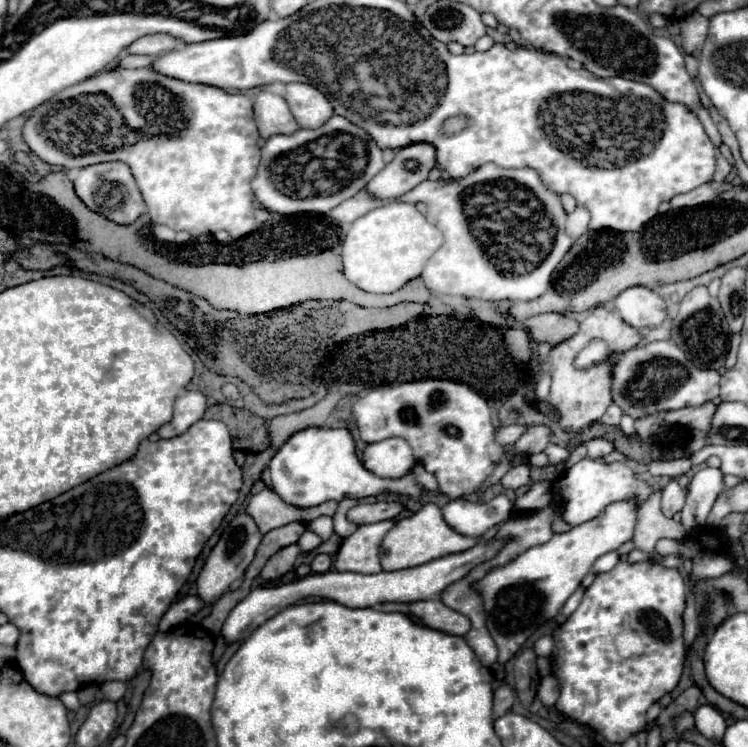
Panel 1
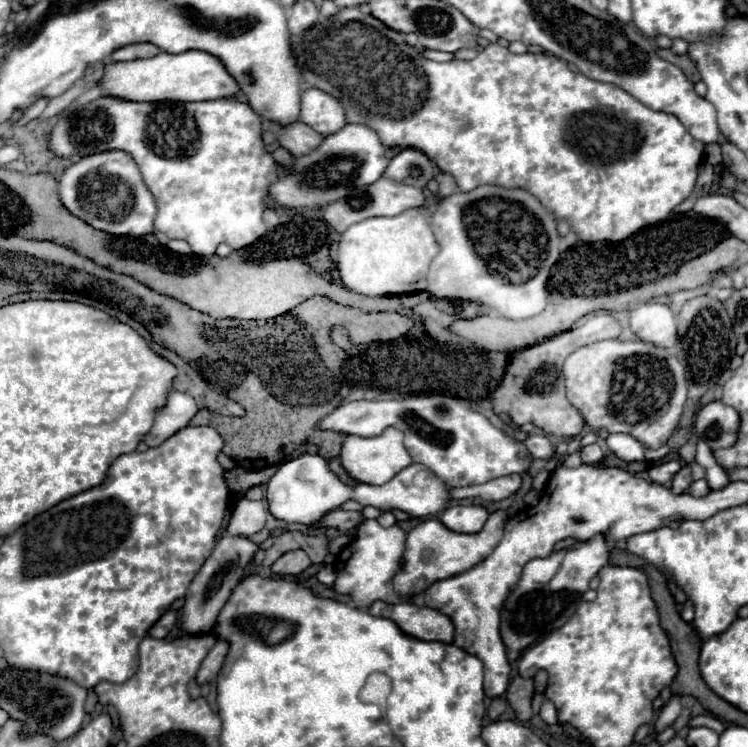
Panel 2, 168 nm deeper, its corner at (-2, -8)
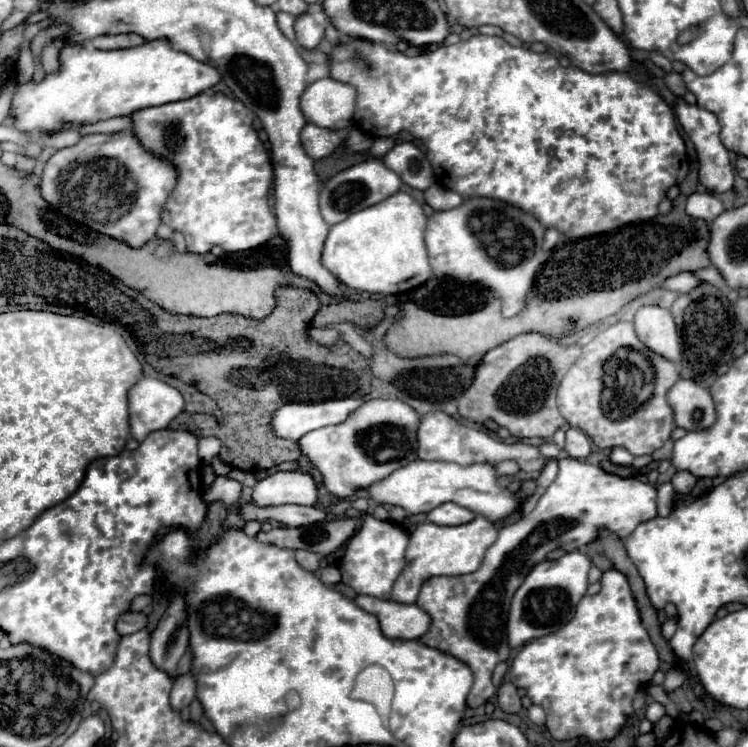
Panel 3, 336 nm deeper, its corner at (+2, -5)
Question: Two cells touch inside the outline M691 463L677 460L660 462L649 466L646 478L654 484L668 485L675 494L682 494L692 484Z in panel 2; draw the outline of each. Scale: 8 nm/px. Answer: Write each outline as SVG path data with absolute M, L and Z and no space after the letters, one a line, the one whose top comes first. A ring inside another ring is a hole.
M671 460L669 462L660 462L649 466L646 472L646 478L654 482L654 484L662 484L662 486L670 485L673 476L681 469L682 462Z
M682 462L681 469L673 476L669 487L675 494L682 494L687 491L692 484L691 468L691 463Z

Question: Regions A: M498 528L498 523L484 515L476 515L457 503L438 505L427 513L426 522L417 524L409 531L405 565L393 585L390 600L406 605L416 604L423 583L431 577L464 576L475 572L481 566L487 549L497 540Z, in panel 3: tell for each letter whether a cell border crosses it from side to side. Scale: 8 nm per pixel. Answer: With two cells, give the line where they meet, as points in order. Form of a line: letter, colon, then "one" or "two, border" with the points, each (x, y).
A: two, border (476, 516), (468, 522), (455, 525), (439, 525), (430, 521), (426, 522)

